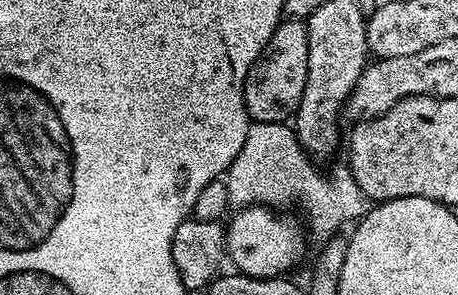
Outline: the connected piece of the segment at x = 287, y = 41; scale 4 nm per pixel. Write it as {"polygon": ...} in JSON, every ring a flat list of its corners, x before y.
{"polygon":[[282,19,259,58,255,58,245,79,245,109,252,123,284,124,296,113,303,86,307,86,308,33,305,20]]}

